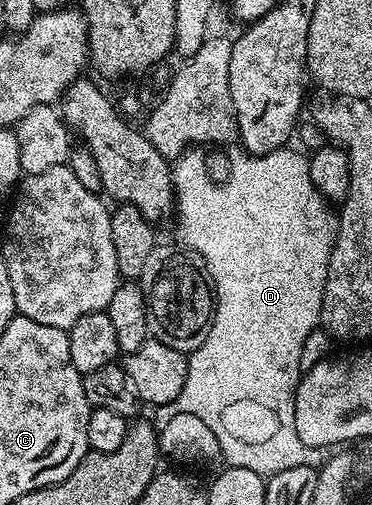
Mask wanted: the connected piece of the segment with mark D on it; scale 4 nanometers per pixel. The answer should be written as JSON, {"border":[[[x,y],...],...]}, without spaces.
{"border":[[[199,147],[187,149],[174,162],[171,170],[171,184],[175,194],[173,213],[174,216],[179,216],[179,233],[183,236],[182,244],[195,253],[199,253],[201,259],[205,259],[207,276],[211,278],[215,294],[215,316],[211,319],[211,329],[205,335],[205,343],[201,343],[201,347],[194,349],[188,356],[185,387],[181,387],[181,395],[177,395],[173,409],[176,413],[188,413],[197,415],[197,419],[205,419],[209,431],[217,435],[222,460],[224,462],[227,460],[228,466],[249,467],[249,471],[257,471],[265,479],[273,476],[277,471],[289,471],[289,467],[305,467],[306,465],[318,467],[325,460],[323,449],[314,449],[301,443],[297,435],[295,389],[299,386],[301,376],[301,347],[321,321],[327,268],[331,258],[331,249],[335,246],[337,213],[313,183],[313,175],[309,175],[308,158],[302,157],[297,150],[291,148],[274,149],[272,153],[262,155],[252,155],[239,147],[232,148],[231,166],[227,169],[227,178],[220,185],[211,178],[211,173],[207,170],[207,161],[203,158],[202,151],[204,150]]]}

